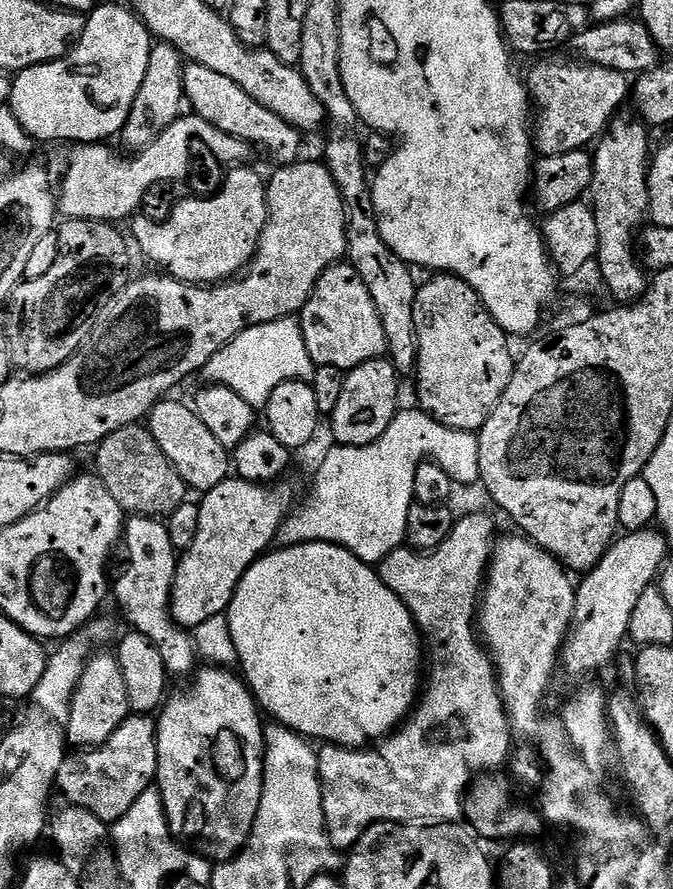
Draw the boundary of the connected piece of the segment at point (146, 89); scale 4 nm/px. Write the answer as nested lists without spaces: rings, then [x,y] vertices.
[[[153,43],[150,50],[150,66],[146,66],[146,78],[138,90],[138,98],[134,98],[134,106],[130,106],[130,118],[126,118],[126,126],[122,133],[122,141],[128,150],[145,148],[151,140],[156,139],[182,114],[180,107],[185,107],[184,99],[184,66],[185,59],[173,44]]]

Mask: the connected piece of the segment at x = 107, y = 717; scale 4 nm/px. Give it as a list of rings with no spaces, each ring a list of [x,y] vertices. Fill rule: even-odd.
[[[93,655],[80,675],[78,690],[70,706],[69,745],[76,750],[100,747],[108,741],[110,734],[114,734],[114,730],[118,730],[118,726],[122,726],[122,722],[128,720],[131,712],[130,698],[126,694],[126,678],[122,678],[122,666],[115,655]]]

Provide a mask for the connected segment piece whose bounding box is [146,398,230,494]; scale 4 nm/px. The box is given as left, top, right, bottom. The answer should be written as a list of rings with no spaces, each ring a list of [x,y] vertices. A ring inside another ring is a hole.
[[[165,398],[153,406],[146,417],[146,427],[152,433],[154,442],[162,446],[162,454],[170,458],[174,470],[184,479],[189,489],[197,493],[209,492],[214,486],[221,484],[230,476],[230,452],[225,449],[210,429],[202,422],[196,409],[187,403],[179,404],[173,398]]]

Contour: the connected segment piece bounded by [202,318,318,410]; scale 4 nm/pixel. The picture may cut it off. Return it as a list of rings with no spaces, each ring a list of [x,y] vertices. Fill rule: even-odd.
[[[296,318],[275,320],[242,330],[229,344],[222,346],[210,362],[206,362],[202,376],[209,385],[220,385],[236,391],[256,410],[262,410],[270,402],[270,394],[282,386],[282,382],[306,380],[311,382],[318,365],[310,358],[306,342],[302,338],[300,321]]]

